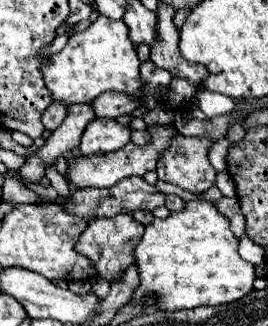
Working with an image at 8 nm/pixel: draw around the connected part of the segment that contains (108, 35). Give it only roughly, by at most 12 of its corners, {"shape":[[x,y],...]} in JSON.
{"shape":[[98,17],[40,67],[64,105],[140,97],[124,21]]}

